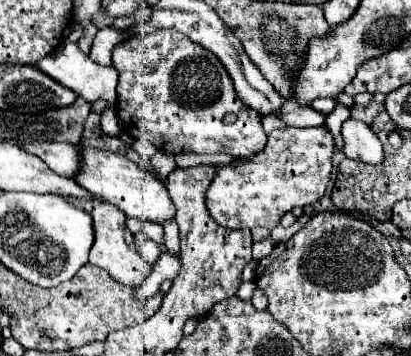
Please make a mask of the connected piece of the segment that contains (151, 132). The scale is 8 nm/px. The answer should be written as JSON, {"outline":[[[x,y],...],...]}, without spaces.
{"outline":[[[154,30],[144,36],[134,36],[120,42],[112,50],[112,62],[118,70],[118,102],[116,114],[120,126],[130,134],[138,134],[152,142],[160,152],[166,154],[180,154],[180,152],[194,152],[194,154],[216,154],[224,152],[234,158],[250,158],[252,154],[260,152],[266,146],[266,134],[262,128],[262,118],[250,106],[244,106],[240,98],[236,98],[232,78],[224,70],[222,62],[196,46],[186,34],[176,30]]]}

